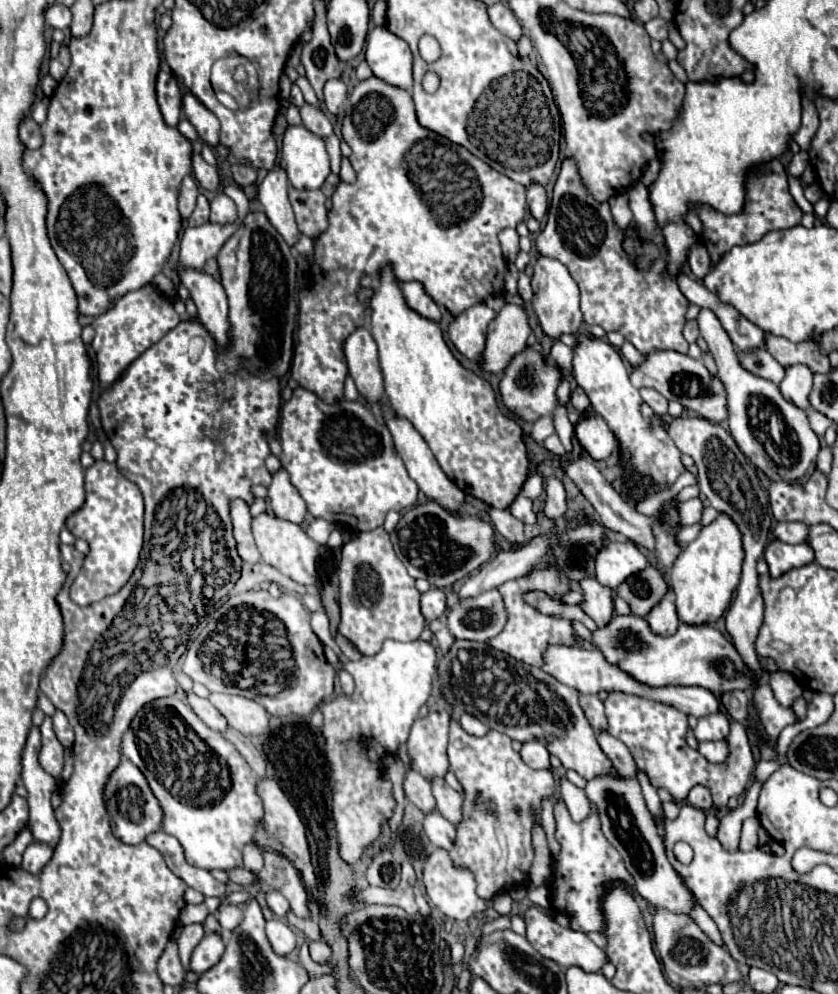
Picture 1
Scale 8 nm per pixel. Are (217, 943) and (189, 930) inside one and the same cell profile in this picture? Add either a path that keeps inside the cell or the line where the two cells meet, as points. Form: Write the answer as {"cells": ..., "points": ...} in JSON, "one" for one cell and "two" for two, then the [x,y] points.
{"cells":"two","points":[[190,970],[190,959],[192,953],[194,952],[194,949],[198,946],[198,943],[200,943],[200,941],[205,937],[206,933]]}

